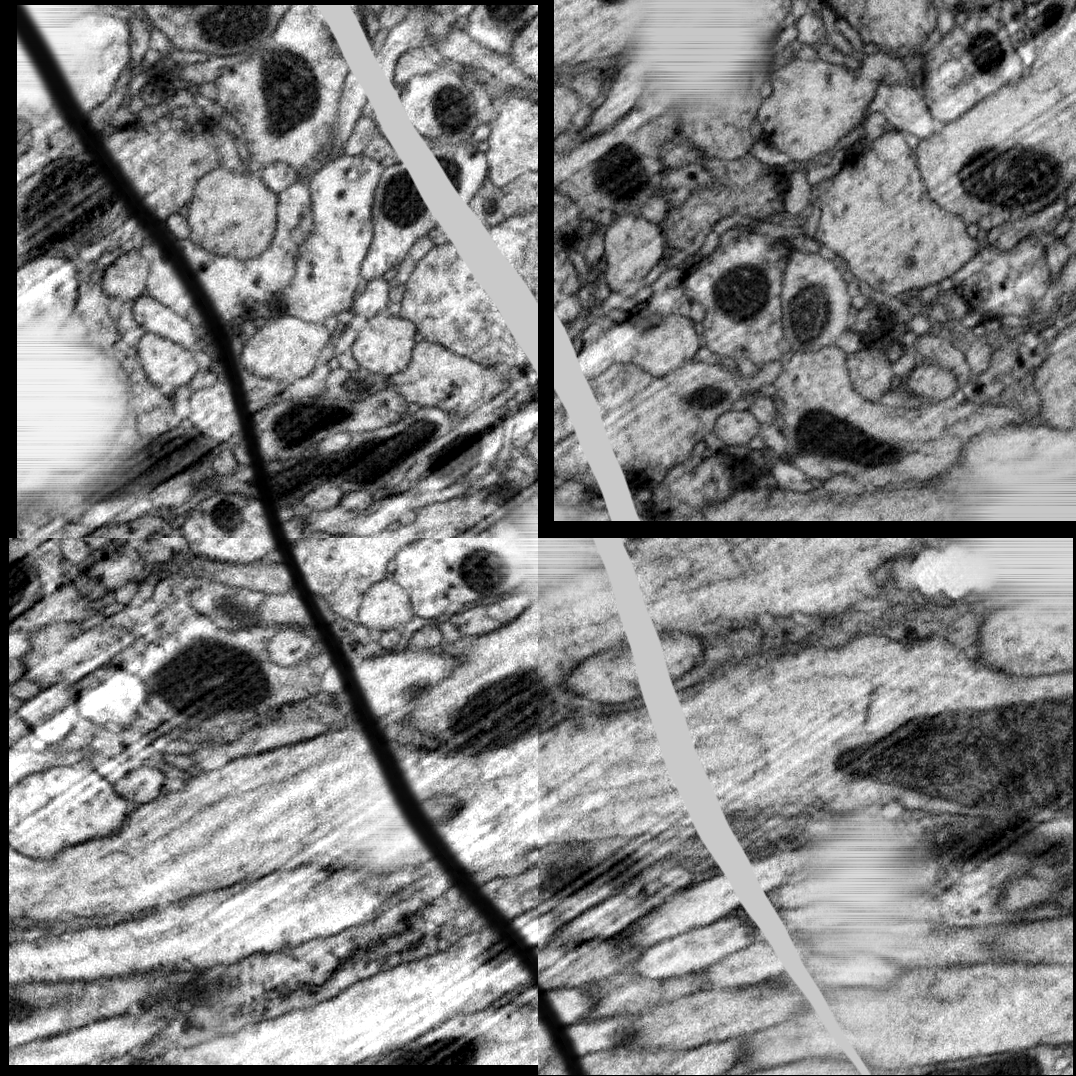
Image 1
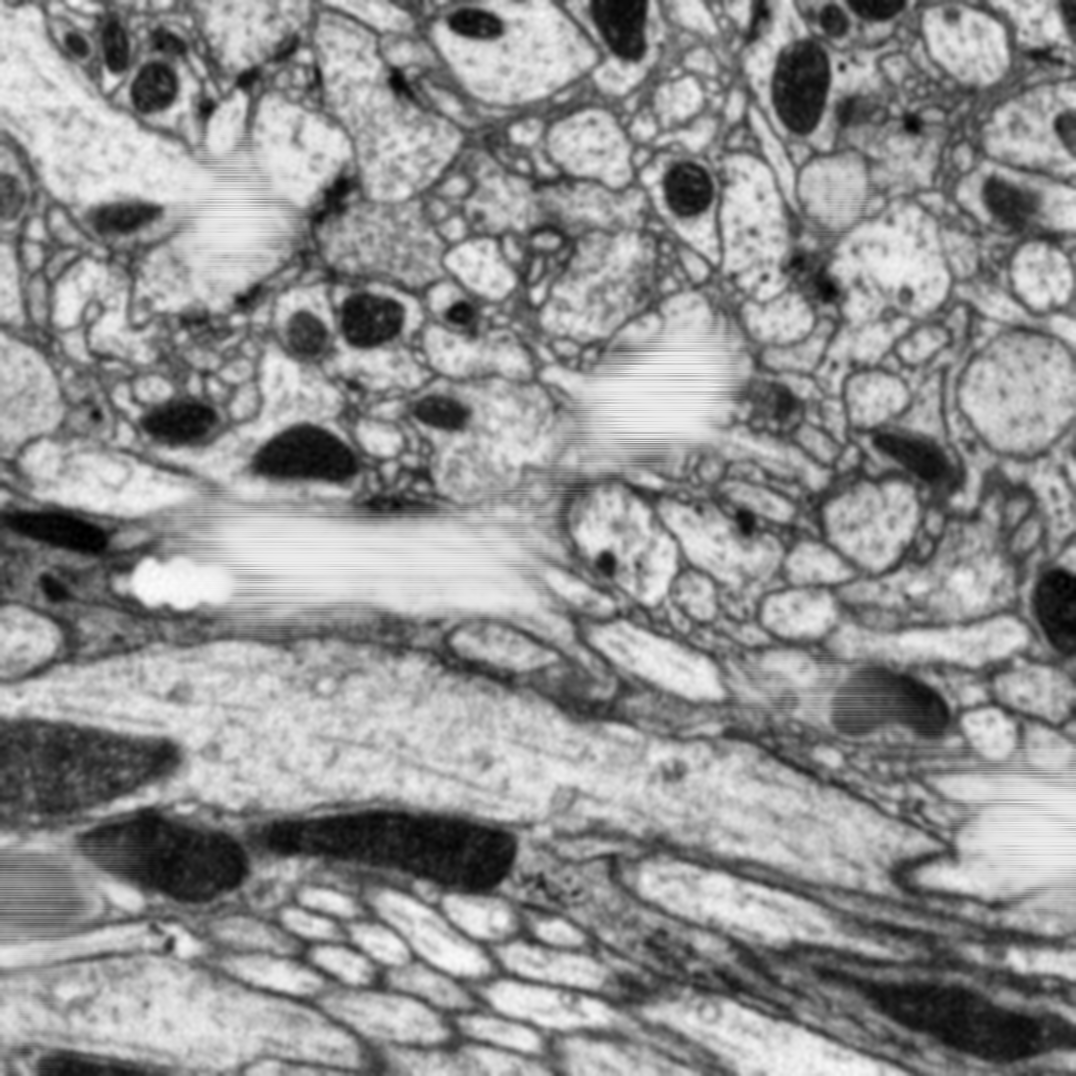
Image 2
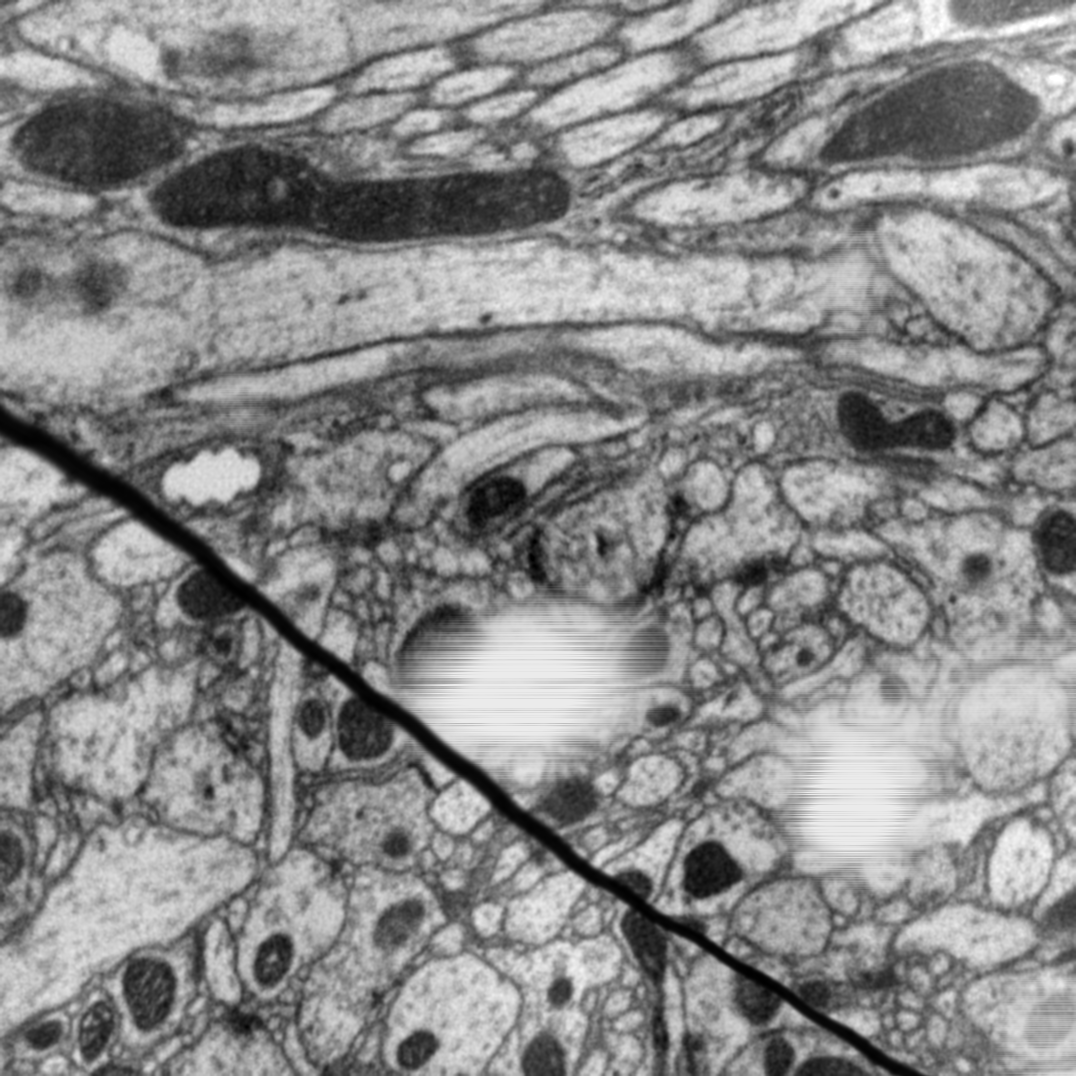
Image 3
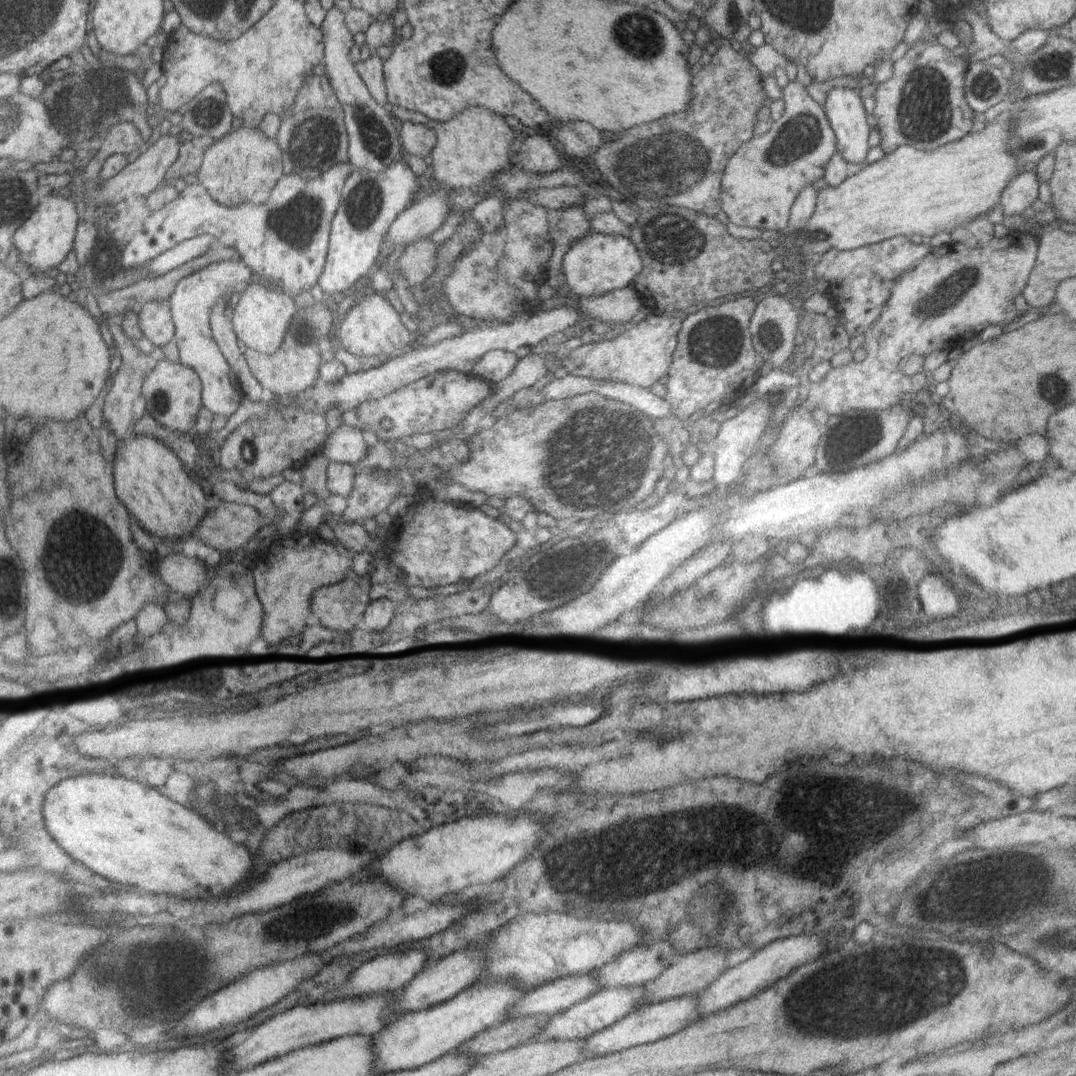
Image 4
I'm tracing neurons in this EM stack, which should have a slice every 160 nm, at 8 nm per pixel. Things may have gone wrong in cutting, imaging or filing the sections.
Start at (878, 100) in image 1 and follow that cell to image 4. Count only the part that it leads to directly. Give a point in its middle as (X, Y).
(847, 116)

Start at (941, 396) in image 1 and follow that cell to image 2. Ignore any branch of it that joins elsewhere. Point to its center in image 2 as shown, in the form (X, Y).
(149, 389)

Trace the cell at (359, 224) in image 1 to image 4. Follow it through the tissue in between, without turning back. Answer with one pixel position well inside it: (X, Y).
(289, 237)

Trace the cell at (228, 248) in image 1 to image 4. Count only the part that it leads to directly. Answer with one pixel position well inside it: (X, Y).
(243, 166)

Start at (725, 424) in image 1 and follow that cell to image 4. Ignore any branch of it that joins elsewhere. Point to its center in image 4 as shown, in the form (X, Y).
(737, 438)

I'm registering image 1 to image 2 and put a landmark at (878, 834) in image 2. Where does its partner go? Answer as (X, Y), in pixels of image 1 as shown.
(214, 806)

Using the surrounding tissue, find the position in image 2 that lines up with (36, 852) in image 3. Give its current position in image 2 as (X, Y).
(38, 199)

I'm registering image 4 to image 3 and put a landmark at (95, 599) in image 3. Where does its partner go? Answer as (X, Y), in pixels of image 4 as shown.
(987, 406)

